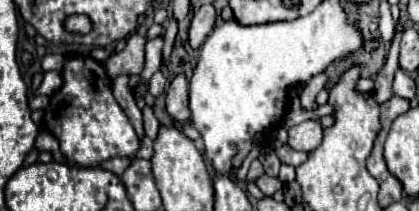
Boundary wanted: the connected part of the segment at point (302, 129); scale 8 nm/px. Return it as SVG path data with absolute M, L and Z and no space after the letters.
M305 120L289 130L289 146L293 150L311 152L319 146L321 140L323 140L323 128L319 120Z

